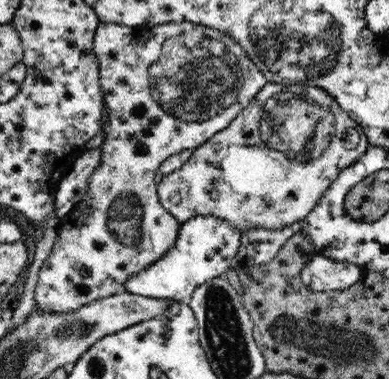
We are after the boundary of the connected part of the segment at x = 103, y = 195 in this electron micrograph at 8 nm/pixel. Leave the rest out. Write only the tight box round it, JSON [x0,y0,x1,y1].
[34,22,268,313]

